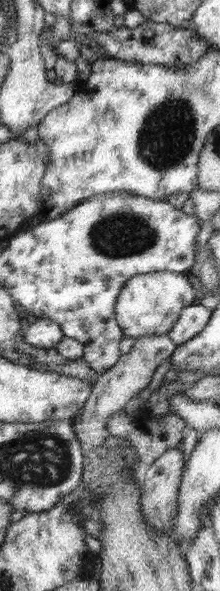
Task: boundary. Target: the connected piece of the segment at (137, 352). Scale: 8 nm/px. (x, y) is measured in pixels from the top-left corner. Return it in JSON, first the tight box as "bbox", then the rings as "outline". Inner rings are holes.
{"bbox":[73,335,177,449],"outline":[[[145,335],[136,338],[131,351],[121,356],[115,366],[98,376],[92,394],[89,394],[88,401],[85,403],[83,412],[81,412],[81,418],[73,421],[73,430],[76,431],[77,438],[85,443],[87,449],[99,447],[105,443],[105,439],[110,435],[109,418],[118,410],[125,408],[133,396],[147,388],[157,366],[163,360],[170,358],[176,349],[177,344],[173,342],[172,338],[169,338],[169,335]]]}

